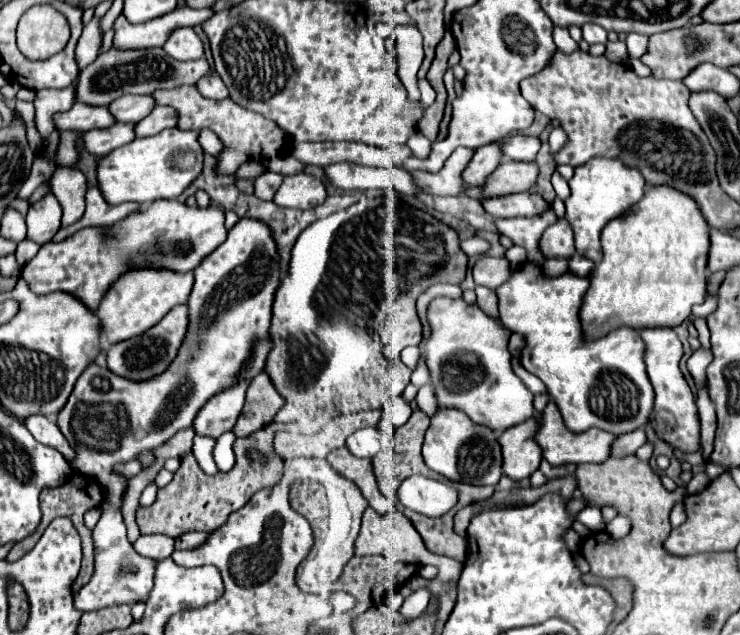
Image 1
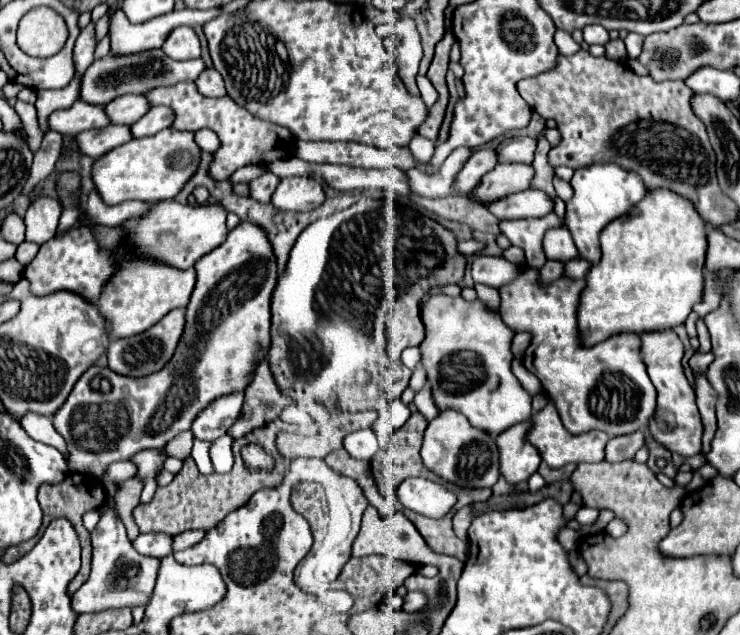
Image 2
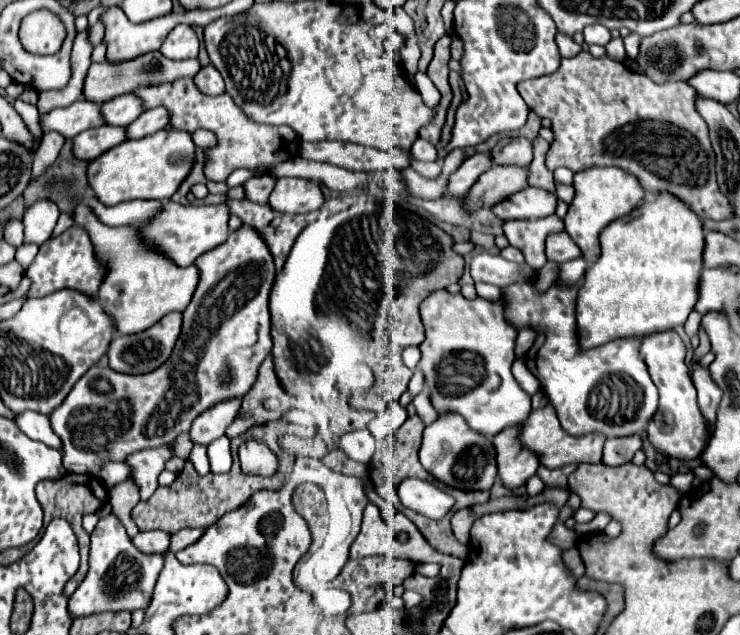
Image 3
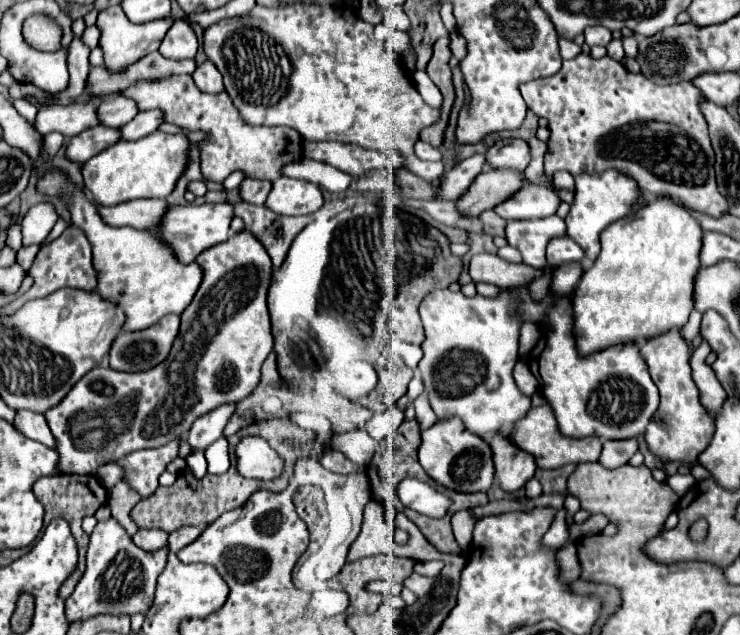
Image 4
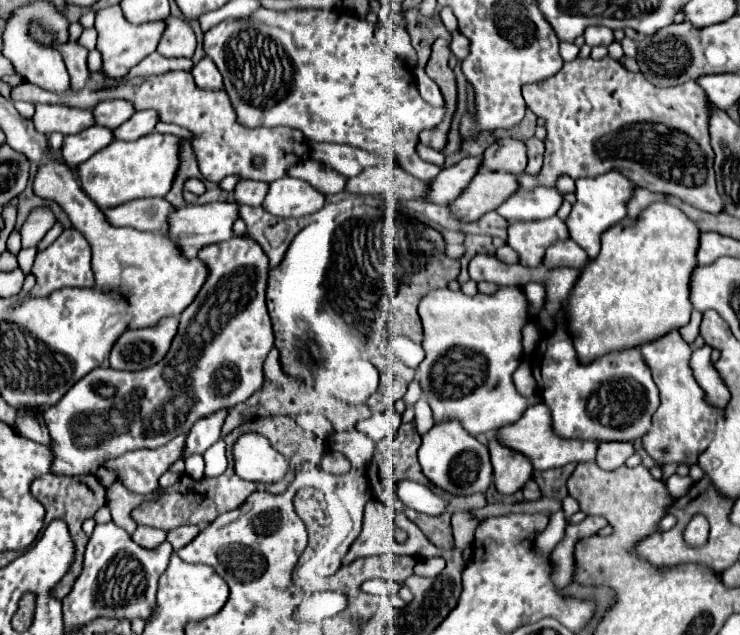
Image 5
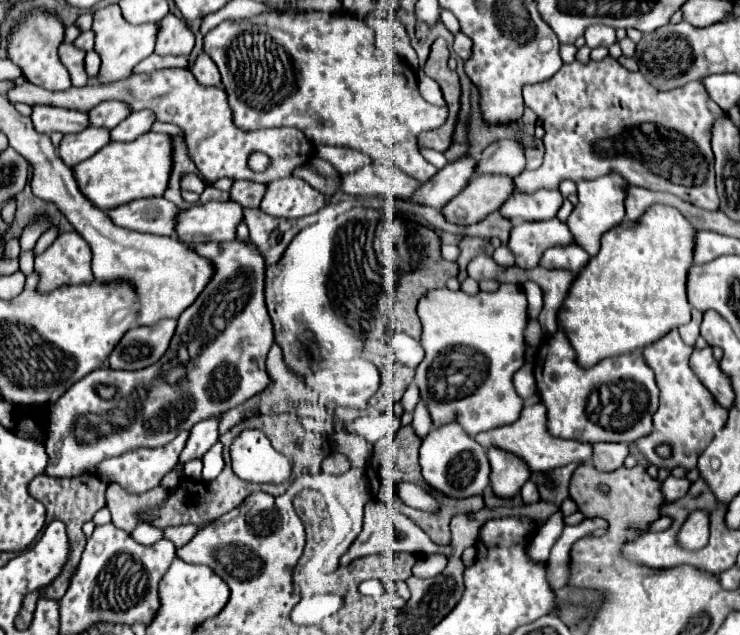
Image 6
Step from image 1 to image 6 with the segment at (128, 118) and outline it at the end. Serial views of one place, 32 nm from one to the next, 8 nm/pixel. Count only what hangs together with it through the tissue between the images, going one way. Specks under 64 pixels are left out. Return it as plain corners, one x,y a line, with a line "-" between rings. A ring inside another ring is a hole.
100,102
96,108
88,112
88,122
90,126
96,128
114,128
124,120
124,116
130,114
130,108
124,102

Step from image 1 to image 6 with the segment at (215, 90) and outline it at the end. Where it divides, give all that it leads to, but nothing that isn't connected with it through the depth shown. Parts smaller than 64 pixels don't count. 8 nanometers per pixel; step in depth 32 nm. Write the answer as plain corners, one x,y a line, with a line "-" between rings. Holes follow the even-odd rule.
200,54
196,58
196,62
192,64
192,74
196,76
196,80
200,80
200,84
204,86
220,86
220,74
216,64
210,60
208,54

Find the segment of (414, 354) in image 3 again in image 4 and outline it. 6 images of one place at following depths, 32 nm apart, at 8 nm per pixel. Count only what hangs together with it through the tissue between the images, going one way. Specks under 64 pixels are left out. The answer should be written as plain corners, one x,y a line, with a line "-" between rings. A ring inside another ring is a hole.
398,342
394,352
404,360
404,364
408,368
416,368
418,362
422,360
422,348
416,344
410,344
410,342

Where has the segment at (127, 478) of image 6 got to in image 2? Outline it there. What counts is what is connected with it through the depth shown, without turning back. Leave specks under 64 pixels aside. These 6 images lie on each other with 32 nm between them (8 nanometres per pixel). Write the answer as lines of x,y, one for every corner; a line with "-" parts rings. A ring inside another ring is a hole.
142,450
138,454
134,454
130,458
130,462
134,462
138,466
138,478
142,480
144,488
142,488
142,502
152,500
158,484
156,484
156,476
158,472
164,468
164,460
166,460
166,452
164,450

